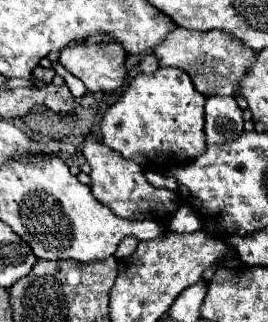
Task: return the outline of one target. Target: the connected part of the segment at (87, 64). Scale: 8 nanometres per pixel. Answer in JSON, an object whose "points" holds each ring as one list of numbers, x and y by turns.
{"points":[[79,41,79,43,67,45,65,49,61,49,59,63,71,75,79,77,91,93,97,93,97,91,113,93,113,91,121,89,129,79,129,71,125,67,125,57,127,57,127,53,117,41,111,41,111,43,85,43,85,41]]}

